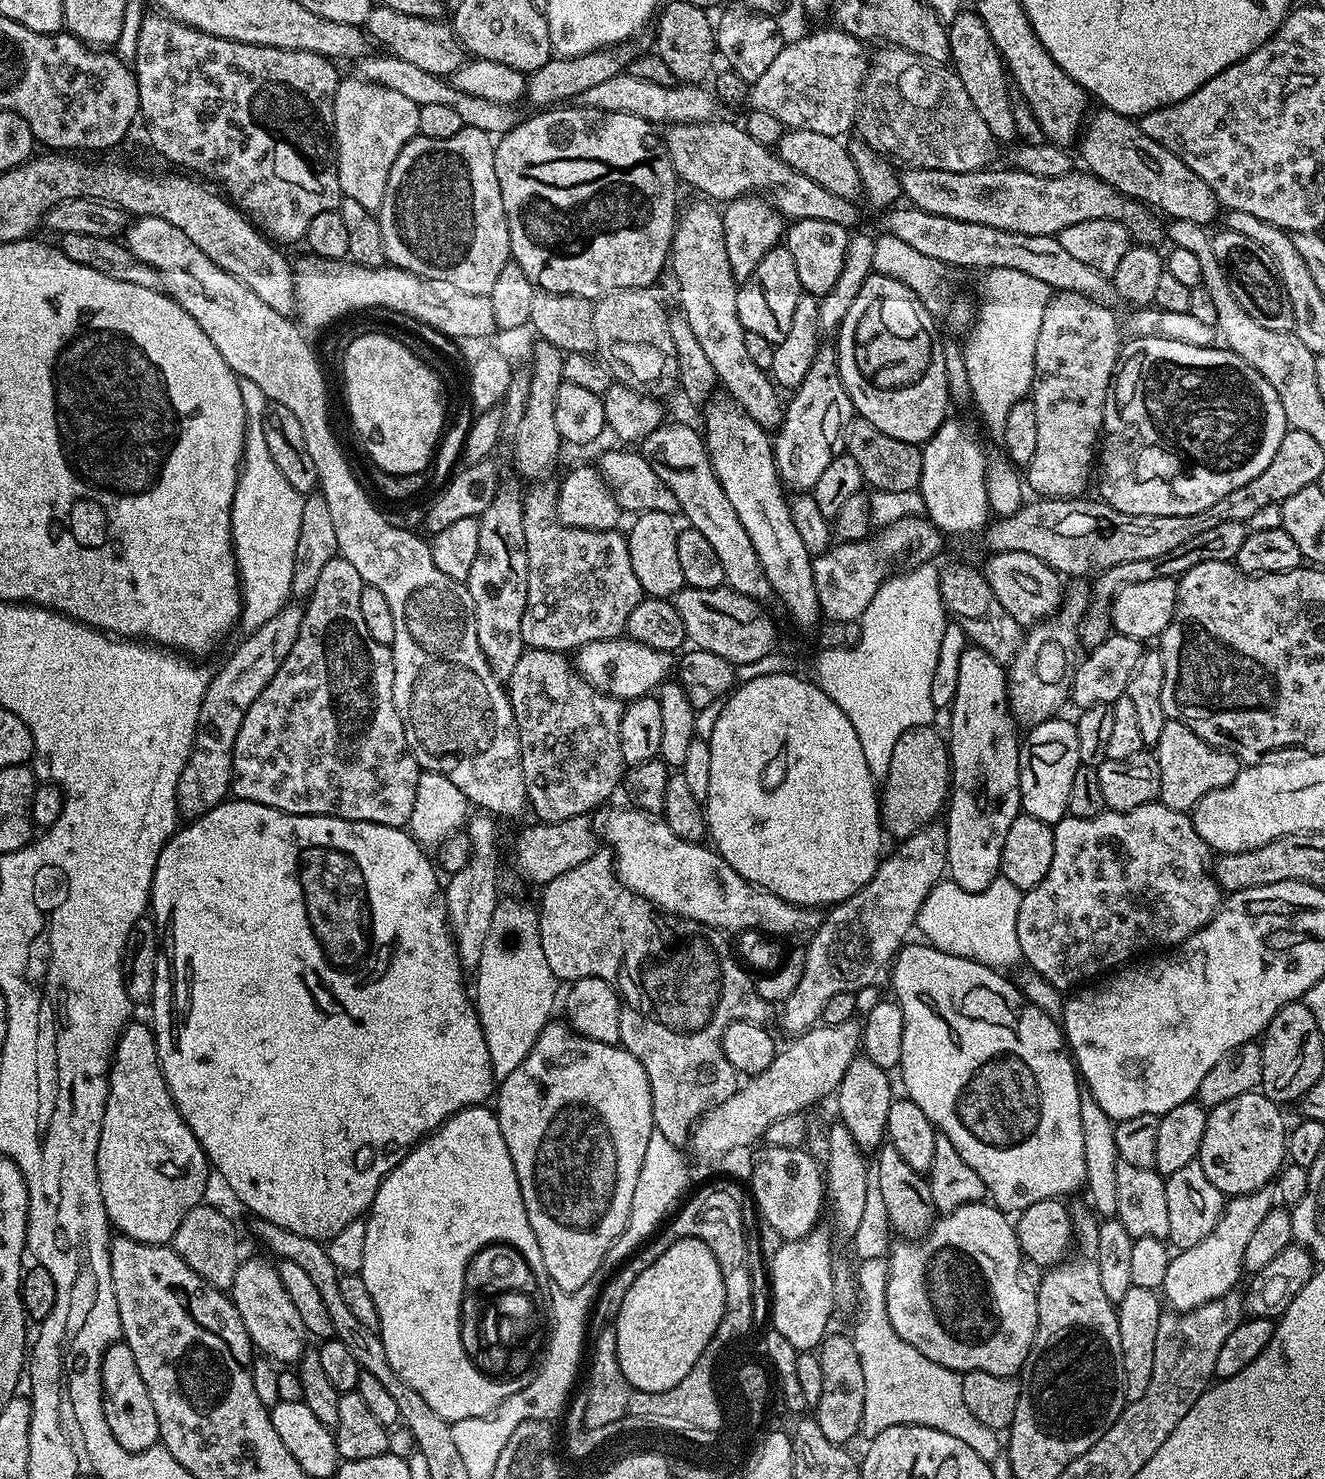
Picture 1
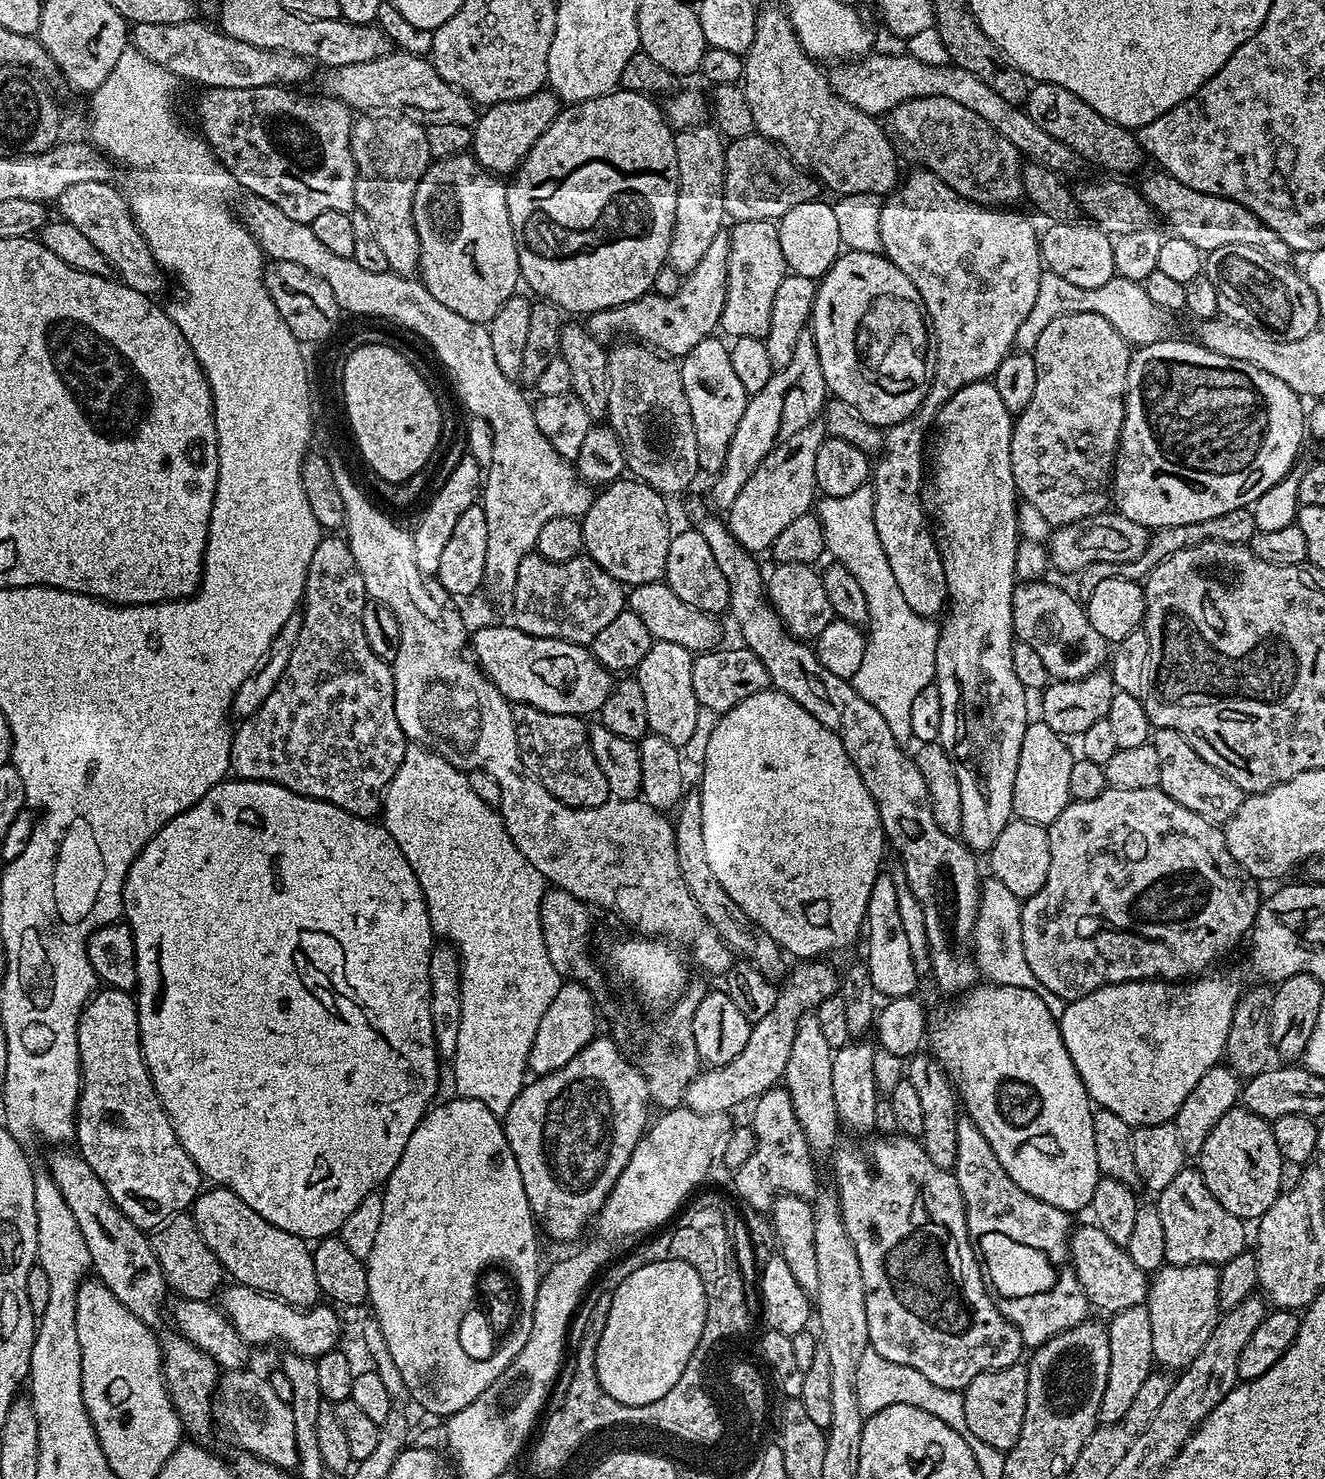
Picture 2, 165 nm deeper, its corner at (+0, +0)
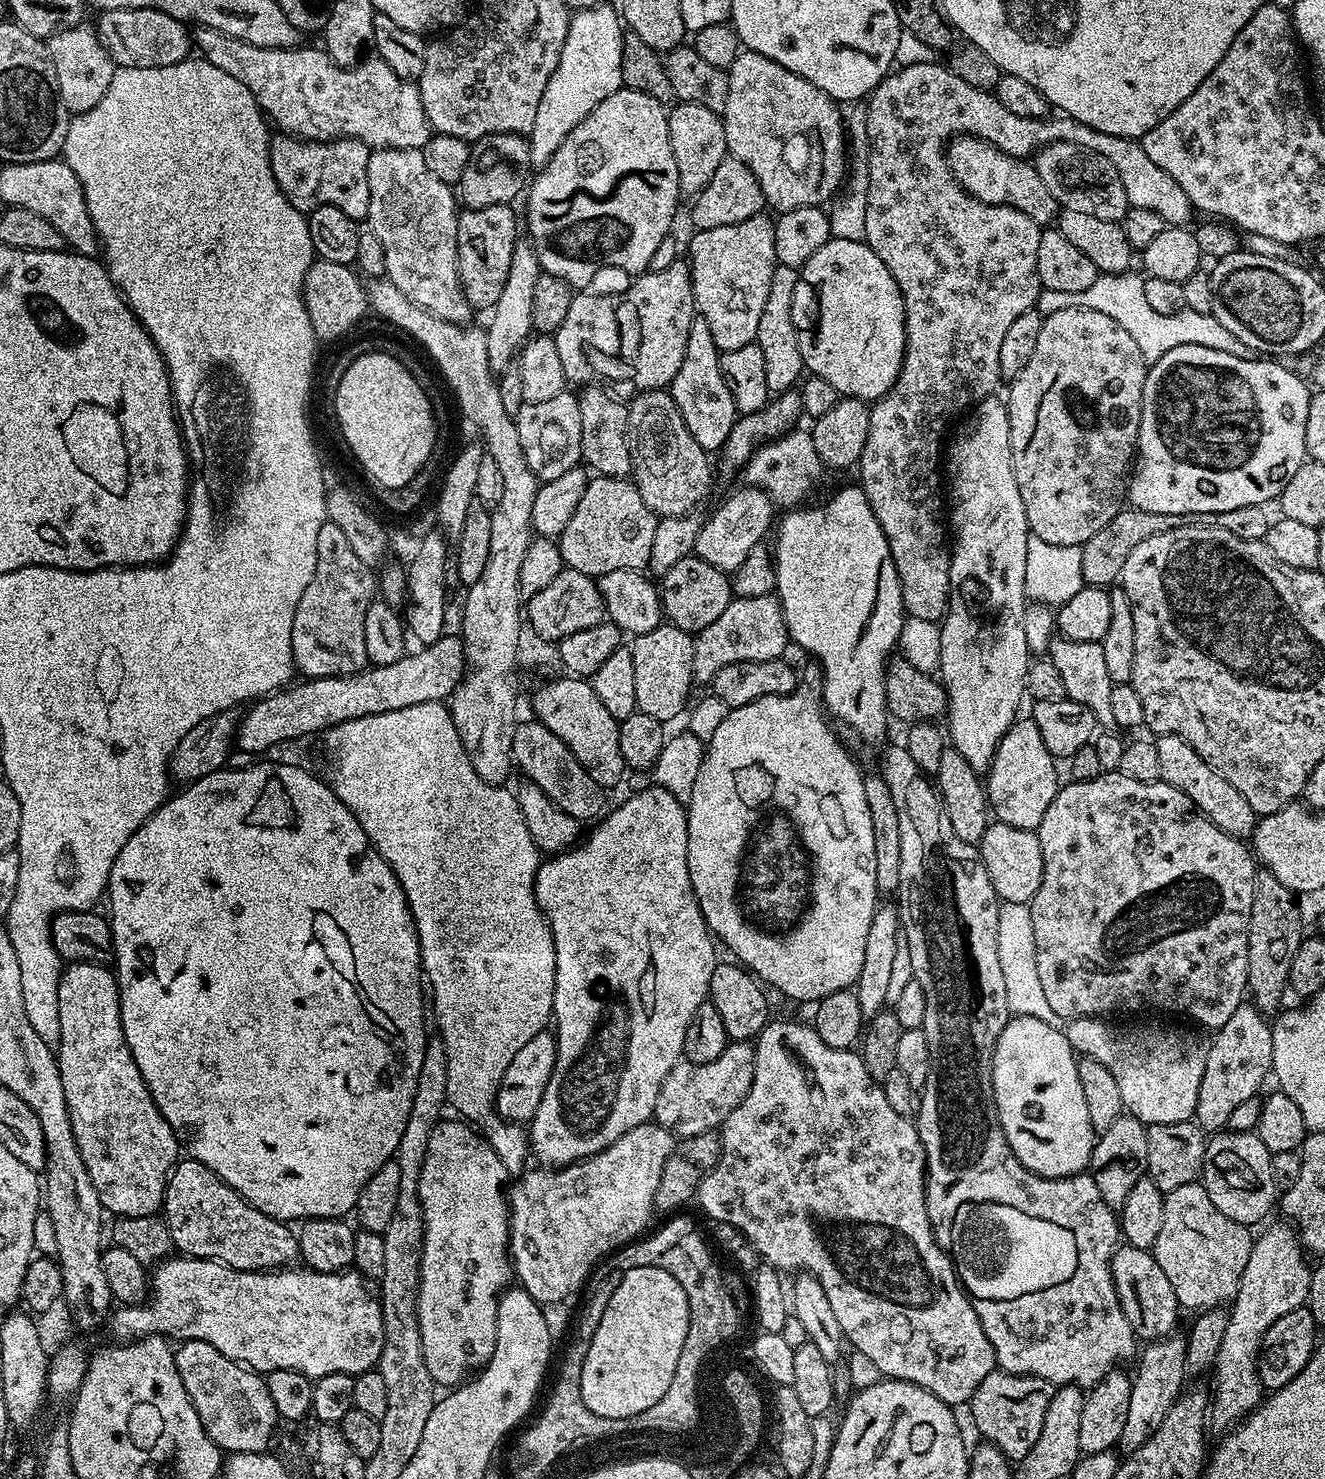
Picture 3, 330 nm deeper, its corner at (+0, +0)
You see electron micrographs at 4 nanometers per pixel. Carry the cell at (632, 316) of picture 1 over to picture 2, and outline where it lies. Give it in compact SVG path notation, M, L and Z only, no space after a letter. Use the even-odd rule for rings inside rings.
M639 342L611 345L610 406L607 423L616 431L624 447L627 471L635 479L649 484L655 492L680 492L698 476L698 438L694 434L694 418L690 418L690 402L682 390L680 365L654 348Z

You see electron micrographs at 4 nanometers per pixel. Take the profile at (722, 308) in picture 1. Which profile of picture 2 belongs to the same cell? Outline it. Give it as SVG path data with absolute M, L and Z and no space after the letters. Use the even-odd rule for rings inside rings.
M705 122L693 128L682 128L675 133L678 158L678 202L674 210L674 230L670 238L667 263L681 274L687 274L698 266L706 255L714 234L725 227L724 210L724 149L725 137L711 123Z

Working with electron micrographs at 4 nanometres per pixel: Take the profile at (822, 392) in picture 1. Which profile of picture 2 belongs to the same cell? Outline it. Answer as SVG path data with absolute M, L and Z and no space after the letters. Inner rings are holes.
M823 423L808 424L797 432L783 437L776 447L762 458L758 470L742 486L738 498L734 498L732 507L727 509L726 523L728 529L741 546L753 554L767 553L774 538L802 514L812 512L818 500L818 489L814 478L814 458L818 458L818 446L826 438Z

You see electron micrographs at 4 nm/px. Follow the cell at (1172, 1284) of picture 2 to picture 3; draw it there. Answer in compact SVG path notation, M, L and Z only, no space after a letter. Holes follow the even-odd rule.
M1173 1334L1164 1337L1163 1340L1145 1343L1139 1353L1139 1360L1140 1365L1137 1366L1136 1372L1134 1371L1132 1376L1126 1426L1122 1429L1122 1438L1118 1445L1119 1451L1124 1454L1137 1452L1142 1446L1142 1442L1146 1442L1146 1438L1150 1438L1150 1434L1154 1434L1154 1430L1158 1430L1158 1426L1162 1426L1166 1414L1170 1414L1170 1406L1174 1406L1180 1393L1185 1391L1184 1376L1186 1377L1188 1372L1186 1339L1183 1335Z

